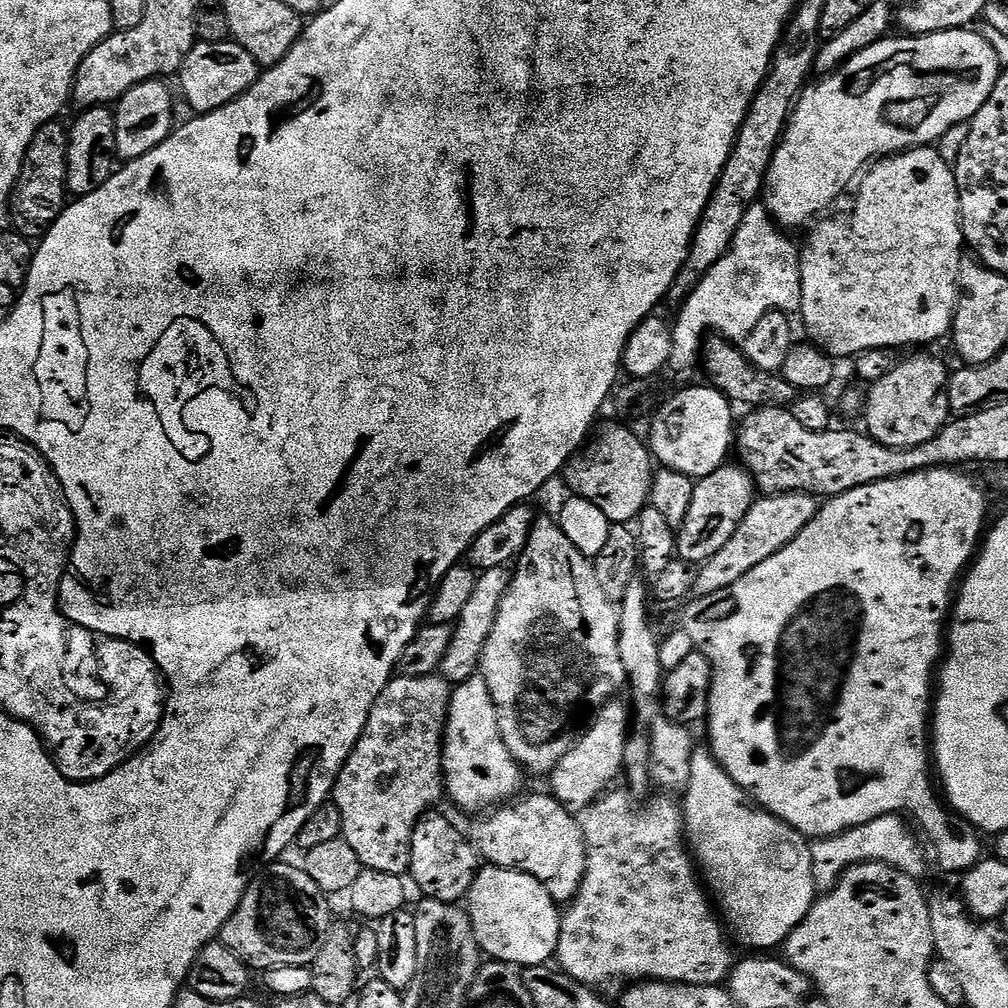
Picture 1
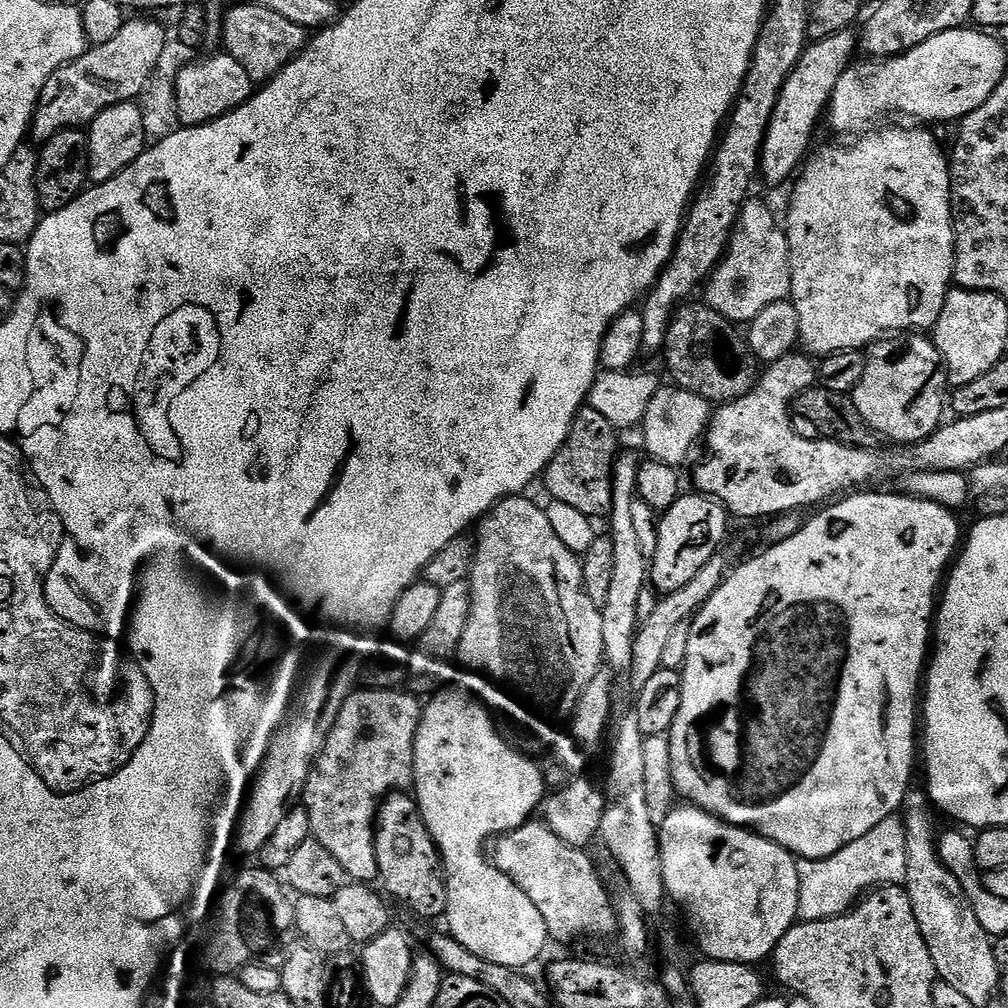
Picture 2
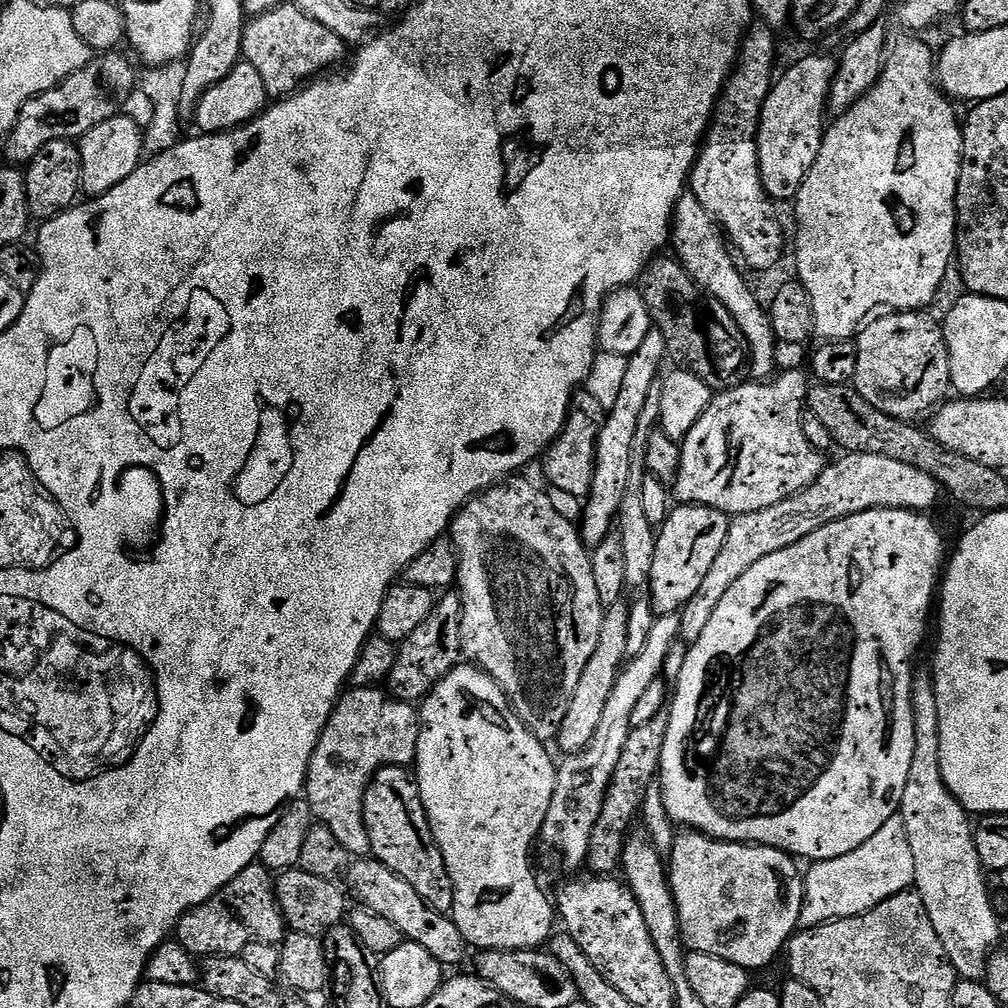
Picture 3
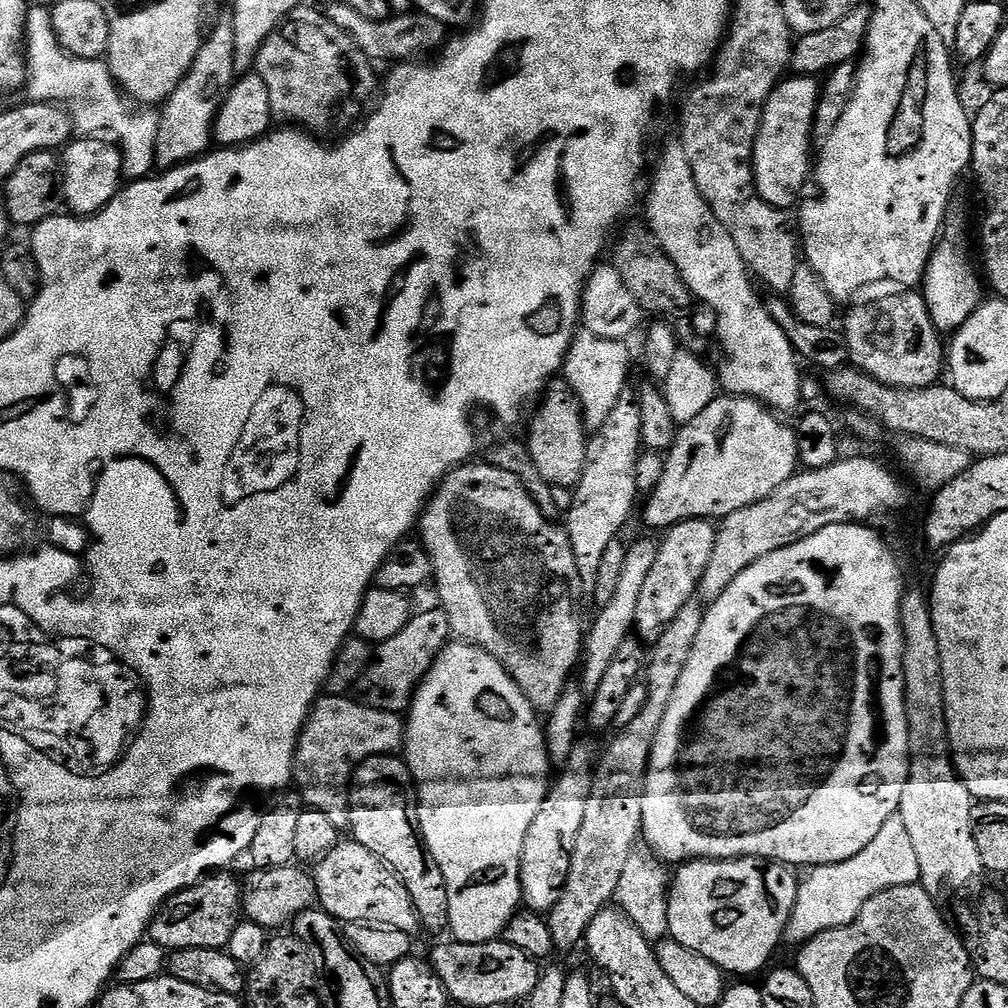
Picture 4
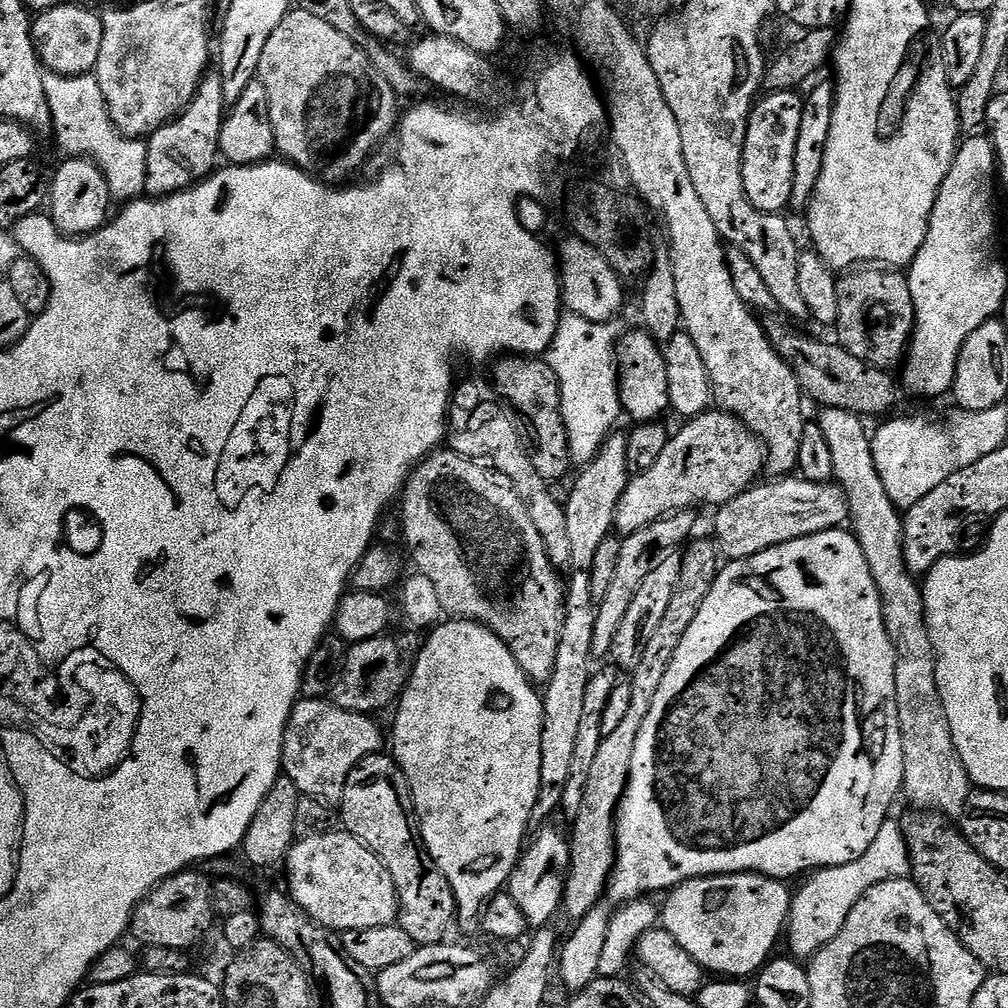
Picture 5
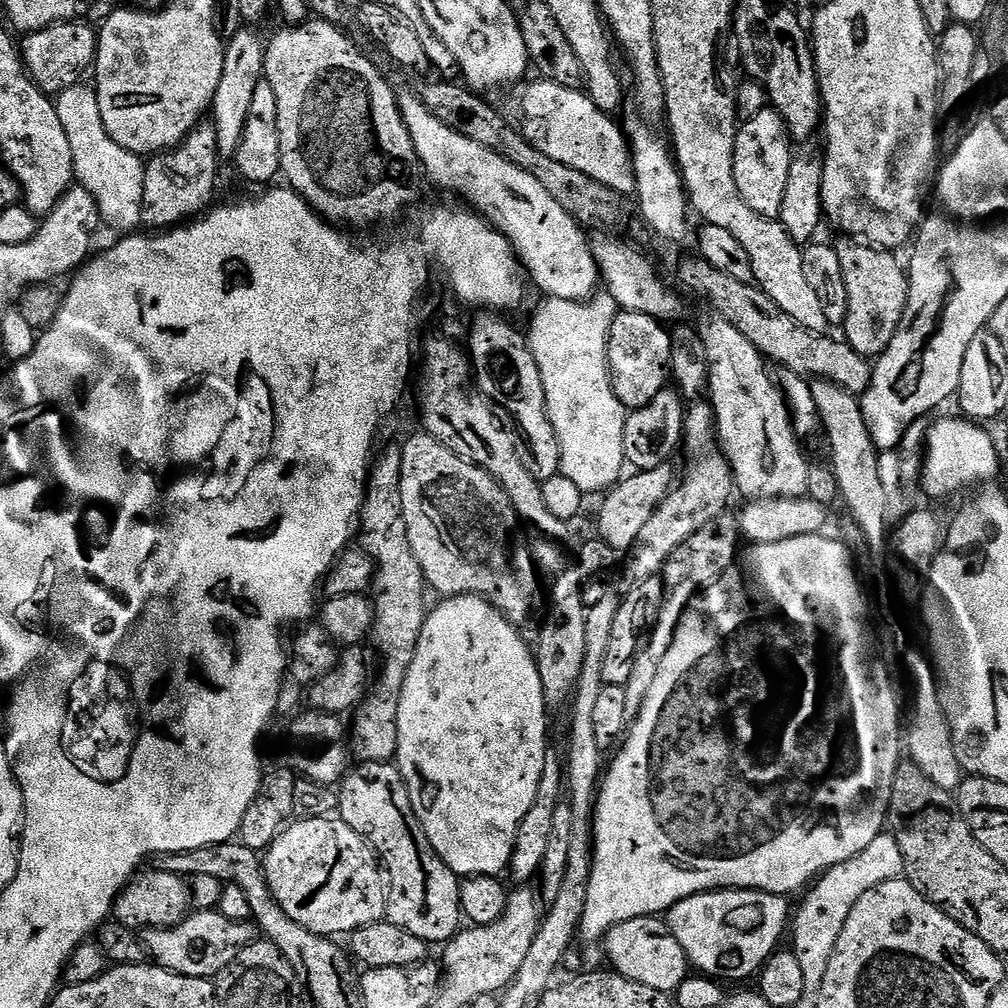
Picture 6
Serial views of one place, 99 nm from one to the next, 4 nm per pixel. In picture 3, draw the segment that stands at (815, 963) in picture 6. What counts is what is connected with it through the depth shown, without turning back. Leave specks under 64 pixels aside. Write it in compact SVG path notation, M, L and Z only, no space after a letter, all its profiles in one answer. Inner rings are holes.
M899 814L892 816L890 822L886 822L878 834L874 834L874 838L866 838L858 850L850 850L850 854L842 854L842 858L815 861L809 868L812 869L803 873L801 929L817 928L831 920L845 920L866 914L874 910L874 906L886 902L886 898L909 891L916 883L914 854L910 850L904 818Z

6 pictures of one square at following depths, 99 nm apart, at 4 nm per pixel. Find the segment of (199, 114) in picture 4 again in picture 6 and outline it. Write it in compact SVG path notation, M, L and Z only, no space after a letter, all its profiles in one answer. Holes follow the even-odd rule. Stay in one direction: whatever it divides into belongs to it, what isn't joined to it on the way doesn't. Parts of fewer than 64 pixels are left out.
M201 122L181 144L153 155L144 165L144 214L143 223L152 226L176 226L213 207L212 195L216 192L216 179L220 176L222 153L218 146L215 123Z

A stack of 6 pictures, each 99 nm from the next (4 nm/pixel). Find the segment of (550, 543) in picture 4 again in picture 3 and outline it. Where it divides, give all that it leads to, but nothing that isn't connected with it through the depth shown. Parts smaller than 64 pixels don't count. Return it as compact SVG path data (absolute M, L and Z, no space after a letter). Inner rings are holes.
M509 478L499 484L492 485L483 494L471 499L455 516L450 525L450 539L456 550L456 582L460 588L460 606L458 604L458 623L460 632L460 651L465 661L481 668L496 685L502 689L508 698L508 703L516 711L516 716L542 742L555 741L559 734L559 727L570 710L570 700L574 697L574 690L581 681L582 672L597 647L598 634L601 633L602 622L606 609L598 598L598 590L594 586L594 570L589 549L580 538L577 525L573 521L562 518L554 507L550 506L545 489L535 488L528 480Z

